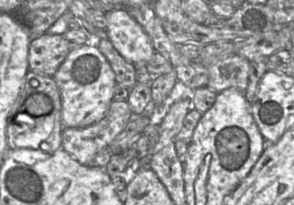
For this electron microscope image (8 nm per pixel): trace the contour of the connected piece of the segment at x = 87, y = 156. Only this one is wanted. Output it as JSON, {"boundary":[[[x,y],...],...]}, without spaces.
{"boundary":[[[112,101],[105,116],[98,122],[83,128],[64,128],[62,133],[62,148],[80,164],[89,165],[96,154],[105,146],[110,145],[119,135],[131,117],[128,101]]]}

